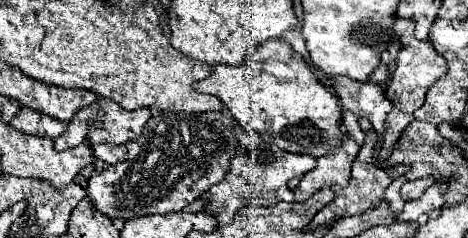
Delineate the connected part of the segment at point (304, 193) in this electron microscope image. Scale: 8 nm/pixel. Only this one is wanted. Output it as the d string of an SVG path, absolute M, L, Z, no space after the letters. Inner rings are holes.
M345 137L341 149L319 157L317 167L305 173L301 183L293 191L295 201L309 199L321 187L347 187L351 179L351 163L355 161L357 153L359 153L359 145L351 137Z

